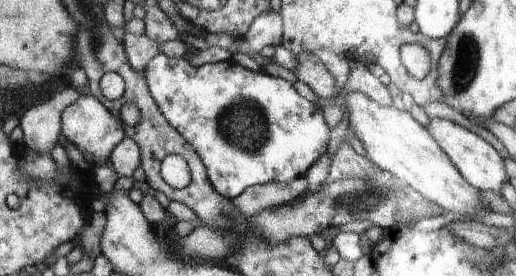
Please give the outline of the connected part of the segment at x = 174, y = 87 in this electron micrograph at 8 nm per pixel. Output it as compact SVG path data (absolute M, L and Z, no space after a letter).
M158 53L155 58L150 60L150 63L146 66L144 78L147 80L149 91L151 92L153 99L158 104L159 110L163 116L167 119L167 122L172 127L176 128L183 138L187 140L198 152L199 158L203 160L203 166L207 168L207 174L210 176L212 187L228 199L236 199L246 188L254 187L255 185L266 184L287 184L296 178L306 177L308 169L316 162L316 160L326 155L328 150L328 136L330 136L330 128L328 124L324 122L324 116L322 116L322 110L318 108L318 104L312 104L302 98L294 86L283 80L282 78L274 78L274 76L267 75L265 73L254 73L246 68L241 68L233 61L218 62L218 63L205 63L200 68L192 70L190 72L190 66L186 64L186 59L183 58L168 58L163 54Z

